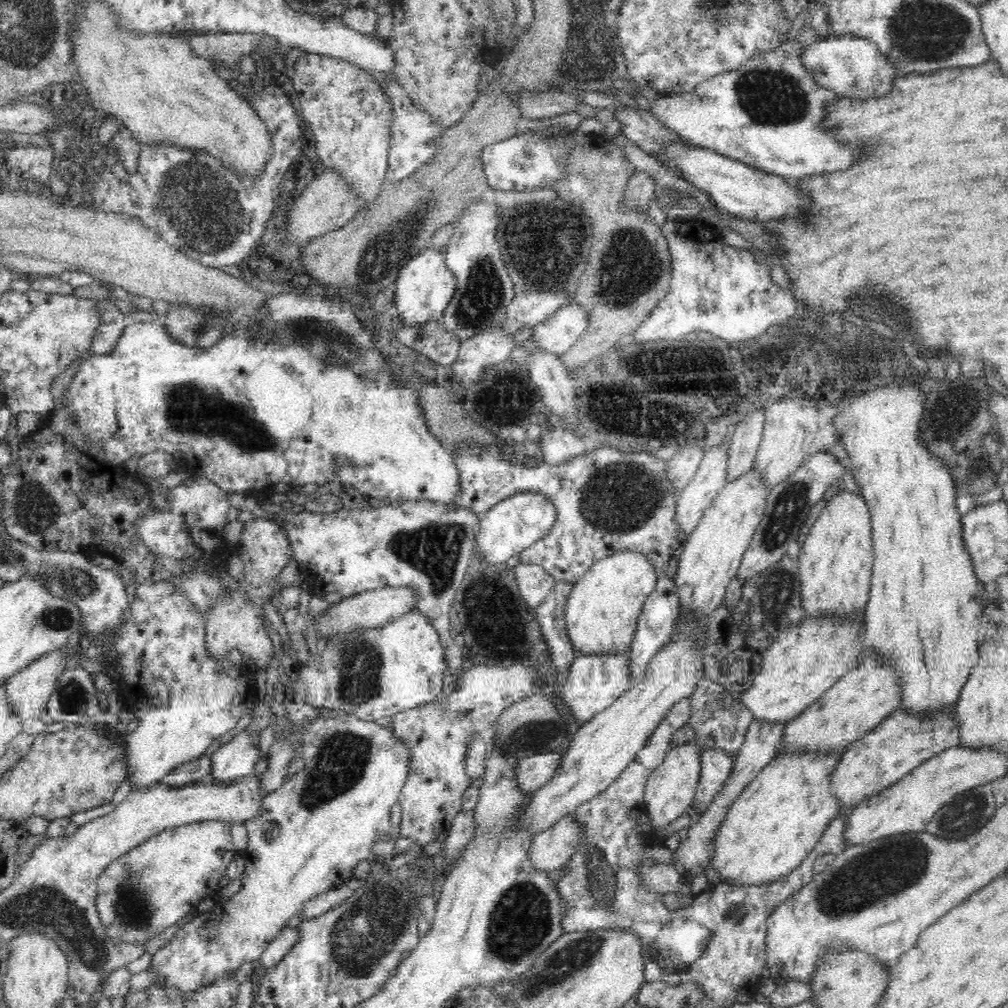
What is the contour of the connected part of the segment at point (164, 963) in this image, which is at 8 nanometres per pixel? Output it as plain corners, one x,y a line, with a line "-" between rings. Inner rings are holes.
344,715
337,718
322,718
315,723
306,737
306,744
302,748
302,756
304,756
305,766
302,770
291,774
288,780
279,790
269,794
269,798
265,801
260,816
246,825
249,844
244,850
244,873
241,875
241,890
232,898
222,903
222,909
216,912
201,913
196,920
192,920
181,928
172,937
169,937
167,943
160,947
160,950
153,955
151,968
158,970
158,983
167,987
174,987
185,991
196,989
200,986
208,984
214,980
221,972
225,970
236,970
240,964
244,962
254,962
258,960
260,955
268,948
271,941
278,936
281,930
287,926
288,920
299,915
303,908
303,903
320,893
326,893
328,890
347,883
352,877
352,868
361,860
366,860
371,851
371,844
380,840
392,832
394,825
391,823
392,808
399,803
402,792
406,787
406,780
410,776
410,766
414,762
414,753
412,753
412,745
410,739
401,737
396,730
390,725
382,726
372,722
363,722
355,717

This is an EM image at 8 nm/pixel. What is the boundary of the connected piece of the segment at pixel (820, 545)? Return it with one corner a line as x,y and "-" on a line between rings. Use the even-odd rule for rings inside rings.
840,488
828,498
828,502
821,509
815,523
811,526
809,533
799,551
799,571
802,579
802,605
806,606
806,614
818,613
848,614
851,610
858,610
866,604
871,589
871,570
874,558
874,537
872,519
868,503
864,495

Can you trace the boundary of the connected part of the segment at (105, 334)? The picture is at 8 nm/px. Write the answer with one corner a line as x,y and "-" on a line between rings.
114,300
102,301
101,309
104,326
94,338
91,354
106,356
118,348
126,328
131,325
132,321
130,318
126,320
126,314
116,306

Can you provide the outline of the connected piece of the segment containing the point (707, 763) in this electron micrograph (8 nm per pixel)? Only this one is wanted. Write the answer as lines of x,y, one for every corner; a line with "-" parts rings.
714,747
705,750
702,776
694,800
695,819
704,816
710,806
723,794
734,772
734,762
736,756
731,755
726,749

